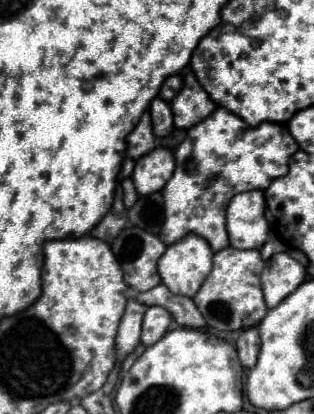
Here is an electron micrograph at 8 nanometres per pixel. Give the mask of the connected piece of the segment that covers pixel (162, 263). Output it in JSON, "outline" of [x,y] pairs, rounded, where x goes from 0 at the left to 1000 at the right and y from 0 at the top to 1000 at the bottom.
{"outline":[[[586,572],[541,592],[503,630],[516,684],[561,713],[618,717],[675,655],[675,621],[682,606],[643,572]]]}

